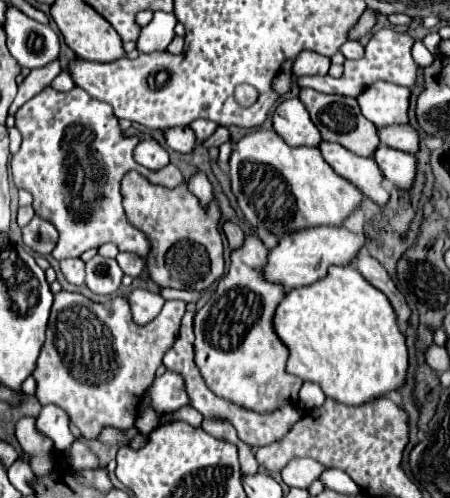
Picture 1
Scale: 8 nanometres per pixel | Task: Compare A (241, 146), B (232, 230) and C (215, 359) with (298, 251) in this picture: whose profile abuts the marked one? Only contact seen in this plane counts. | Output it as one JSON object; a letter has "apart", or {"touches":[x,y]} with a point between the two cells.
{"A":{"touches":[290,231]},"B":"apart","C":{"touches":[264,277]}}

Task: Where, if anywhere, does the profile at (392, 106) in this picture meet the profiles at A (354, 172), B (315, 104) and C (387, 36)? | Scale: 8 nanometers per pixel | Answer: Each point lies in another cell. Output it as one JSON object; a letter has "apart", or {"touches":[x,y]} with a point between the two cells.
{"A":"apart","B":{"touches":[363,114]},"C":{"touches":[383,80]}}

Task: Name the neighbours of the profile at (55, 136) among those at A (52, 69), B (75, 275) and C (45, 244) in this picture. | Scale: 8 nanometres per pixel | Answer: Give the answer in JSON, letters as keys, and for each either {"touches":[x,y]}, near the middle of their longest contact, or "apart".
{"A":{"touches":[30,99]},"B":{"touches":[69,257]},"C":{"touches":[55,229]}}

